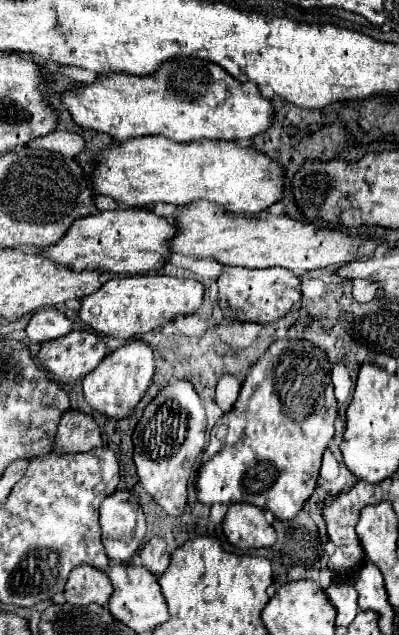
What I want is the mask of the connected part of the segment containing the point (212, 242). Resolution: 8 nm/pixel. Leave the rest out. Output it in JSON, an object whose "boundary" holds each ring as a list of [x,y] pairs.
{"boundary":[[[206,200],[180,206],[176,214],[176,228],[178,232],[172,236],[172,240],[168,240],[168,248],[172,252],[194,258],[210,258],[224,266],[282,266],[294,272],[308,272],[334,264],[346,264],[358,258],[370,258],[378,244],[376,240],[352,238],[342,230],[302,224],[288,216],[274,216],[268,210],[258,214],[232,214]]]}

